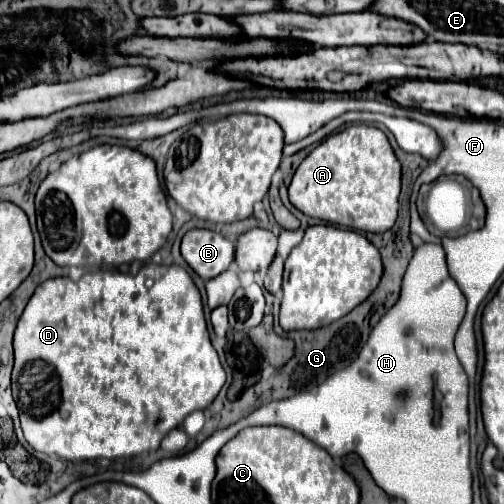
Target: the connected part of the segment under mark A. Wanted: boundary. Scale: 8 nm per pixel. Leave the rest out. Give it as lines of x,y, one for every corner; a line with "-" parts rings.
350,125
326,137
296,169
288,187
290,203
308,217
356,231
384,233
398,215
400,163
386,135
372,125

